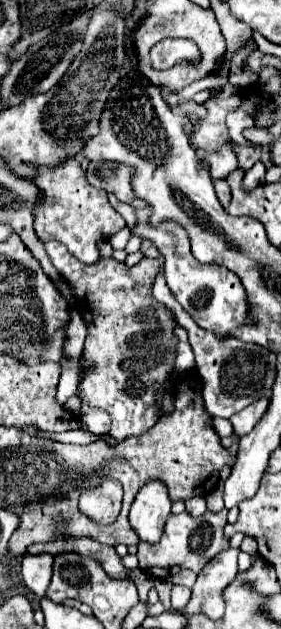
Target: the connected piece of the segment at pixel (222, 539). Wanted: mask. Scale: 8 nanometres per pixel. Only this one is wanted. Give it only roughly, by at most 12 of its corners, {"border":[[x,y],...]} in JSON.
{"border":[[227,509],[169,515],[157,543],[139,543],[139,567],[165,579],[199,573],[229,547]]}

